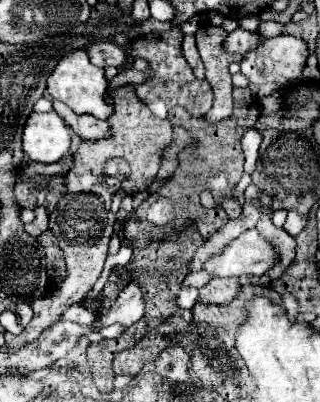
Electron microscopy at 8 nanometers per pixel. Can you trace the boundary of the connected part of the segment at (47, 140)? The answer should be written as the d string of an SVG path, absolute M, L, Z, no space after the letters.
M56 111L30 113L24 125L22 149L30 161L56 163L70 149L70 129Z

